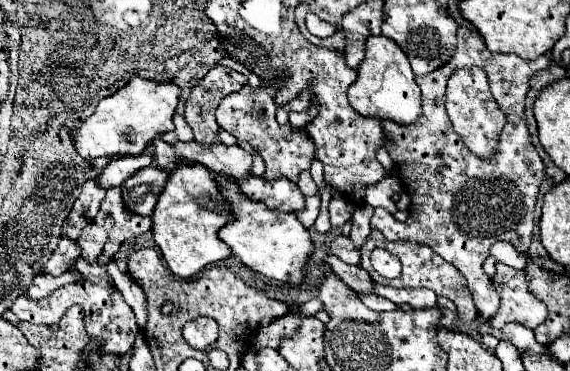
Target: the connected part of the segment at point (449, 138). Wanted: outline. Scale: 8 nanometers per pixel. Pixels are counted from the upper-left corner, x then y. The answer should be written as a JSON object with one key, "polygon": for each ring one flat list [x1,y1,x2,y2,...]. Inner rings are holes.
{"polygon":[[459,27,457,49,451,61,429,75,417,77,423,105,421,117,413,125,383,121,387,151,397,165,405,191,411,197,411,207,405,223,399,223,387,209,375,209,371,227,381,231,387,241,411,239,415,243,425,243,437,255,445,257,445,261,455,265,465,275,473,301,483,319,491,319,499,309,499,295,483,271,483,261,489,257,489,247,495,241,509,241,521,253,529,249,533,209,539,185,545,177,545,165,527,133,523,101,531,75,547,69,547,63,551,63,547,55,533,61,515,55,495,55,485,47,477,31],[467,65,479,65,487,71,491,93,507,115,507,125,495,153,491,155,491,161,483,161,467,149,445,111,447,79,453,71]]}

